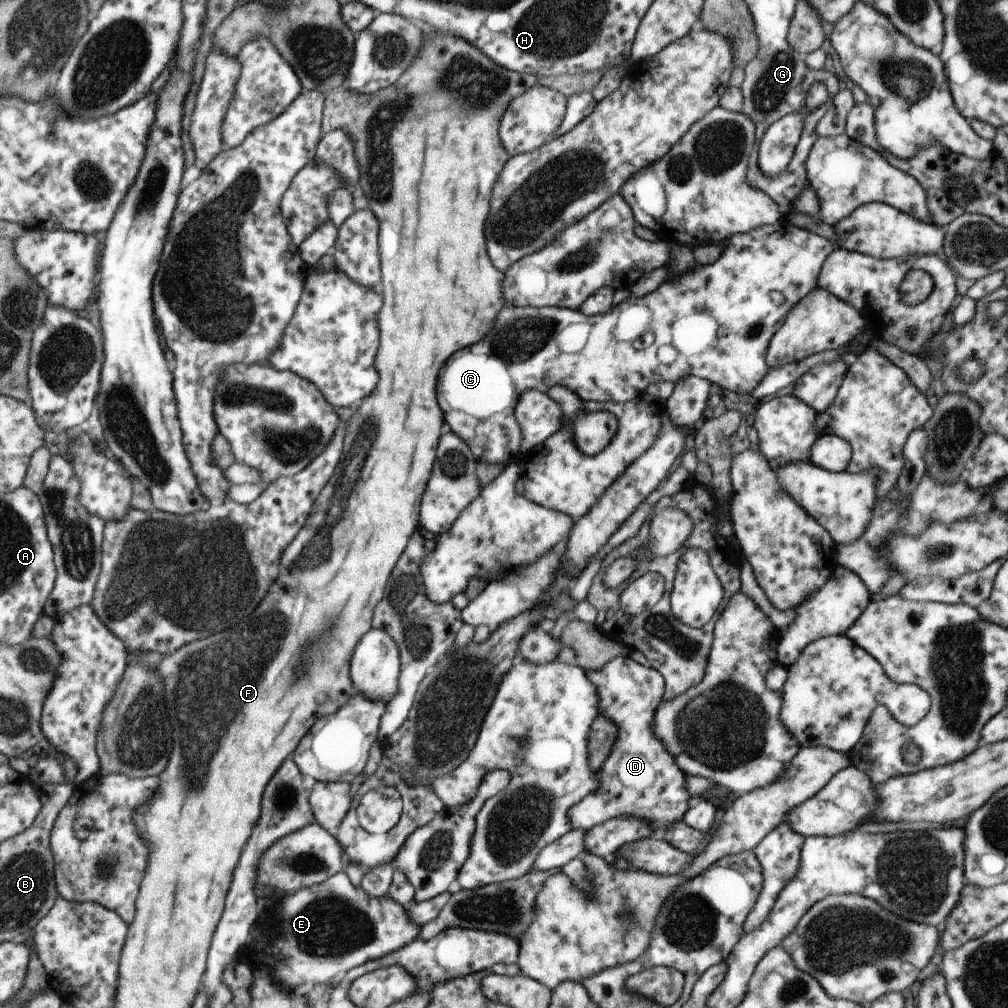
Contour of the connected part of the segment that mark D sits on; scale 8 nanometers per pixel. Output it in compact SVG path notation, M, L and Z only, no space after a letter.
M619 656L615 662L609 661L601 670L585 672L585 676L589 678L589 682L597 692L597 713L617 726L617 738L611 746L609 756L603 760L603 766L595 773L599 788L568 811L571 829L587 831L611 818L637 818L647 820L656 832L654 837L660 836L667 826L681 820L693 800L685 787L684 773L675 764L673 756L665 750L663 742L653 734L655 730L651 728L655 710L662 702L665 682L657 670L649 666L640 666L628 656Z

